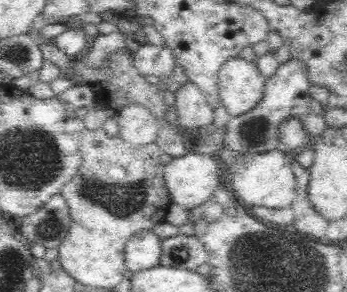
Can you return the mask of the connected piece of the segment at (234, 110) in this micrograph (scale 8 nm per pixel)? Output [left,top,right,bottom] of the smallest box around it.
[217,59,266,118]

